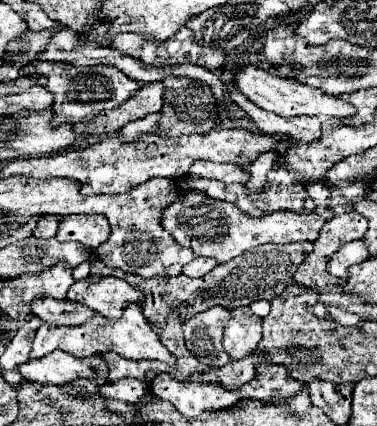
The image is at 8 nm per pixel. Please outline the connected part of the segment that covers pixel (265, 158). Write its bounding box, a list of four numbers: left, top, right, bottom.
[243,151,277,191]

